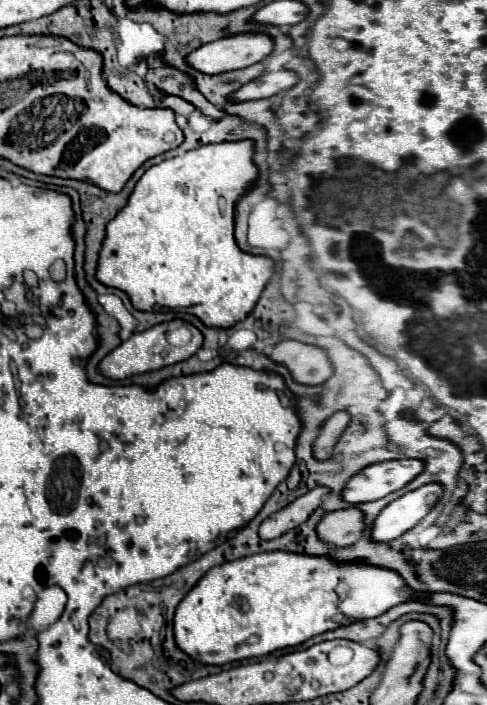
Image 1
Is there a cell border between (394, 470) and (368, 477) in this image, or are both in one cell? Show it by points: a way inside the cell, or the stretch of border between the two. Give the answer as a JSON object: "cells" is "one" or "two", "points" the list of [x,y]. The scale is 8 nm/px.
{"cells":"one","points":[[377,476]]}

